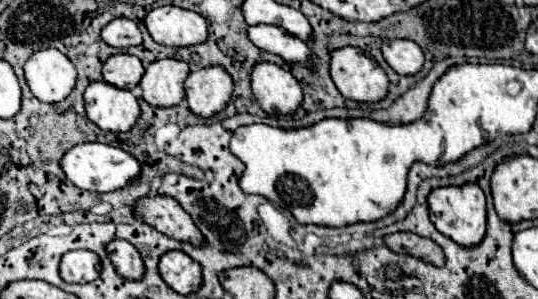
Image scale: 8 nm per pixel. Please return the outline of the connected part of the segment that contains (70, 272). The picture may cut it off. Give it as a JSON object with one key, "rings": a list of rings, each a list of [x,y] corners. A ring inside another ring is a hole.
{"rings":[[[69,251],[61,259],[61,277],[67,283],[89,283],[99,277],[99,255],[93,251]]]}

